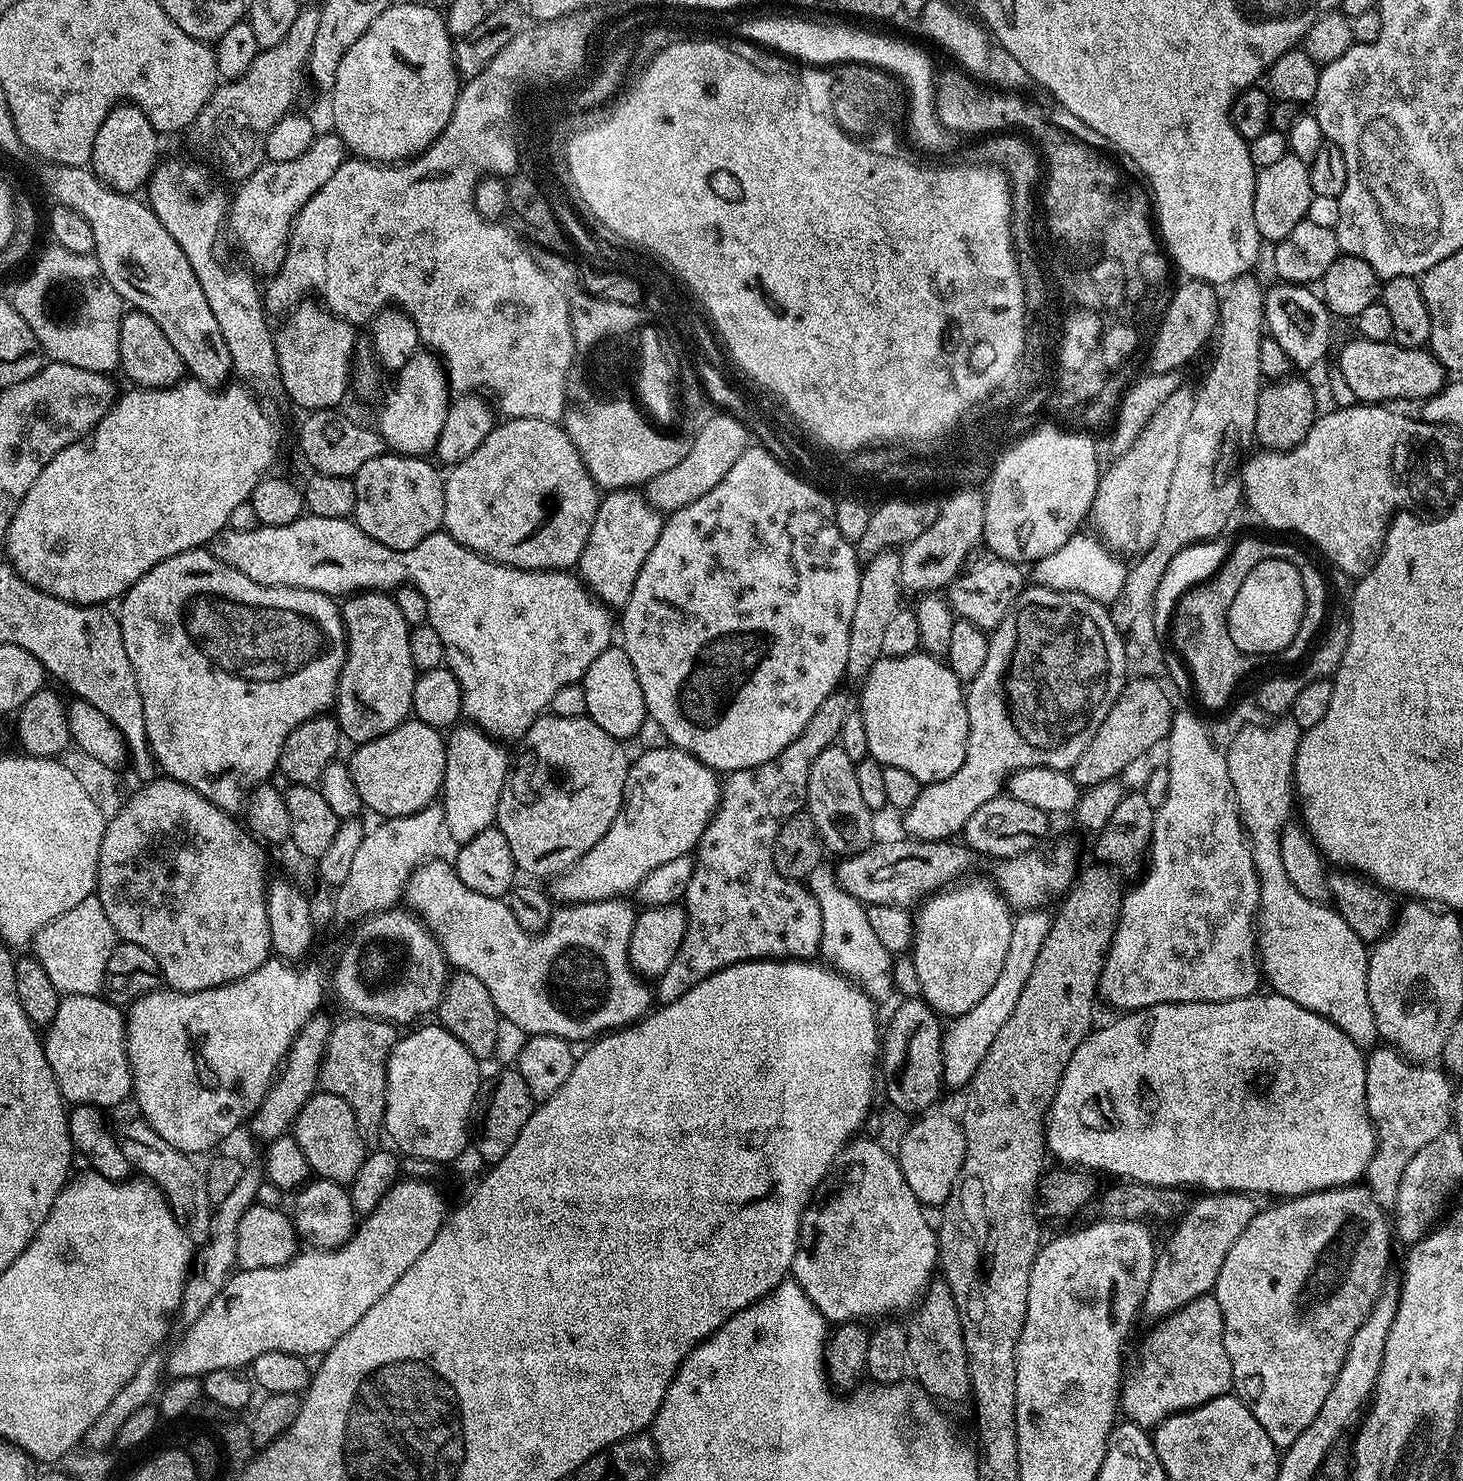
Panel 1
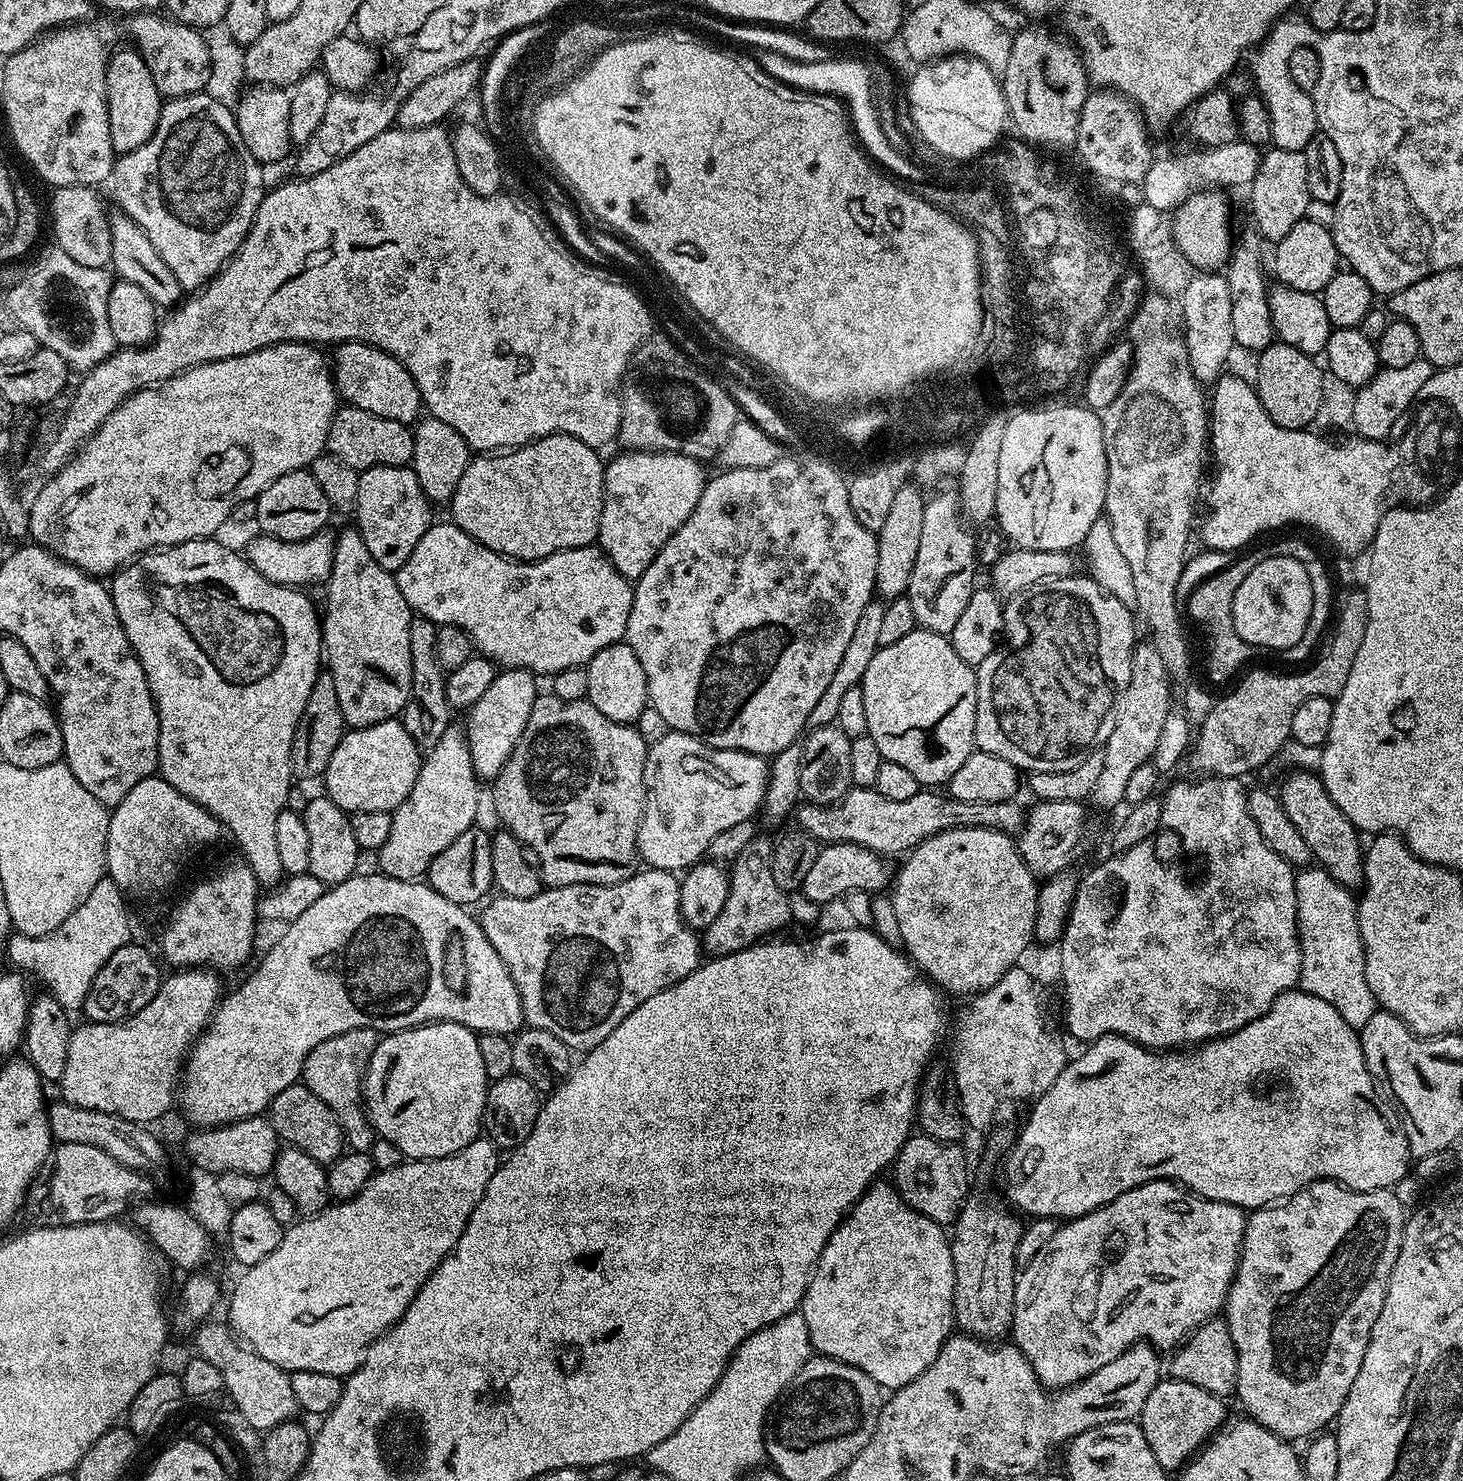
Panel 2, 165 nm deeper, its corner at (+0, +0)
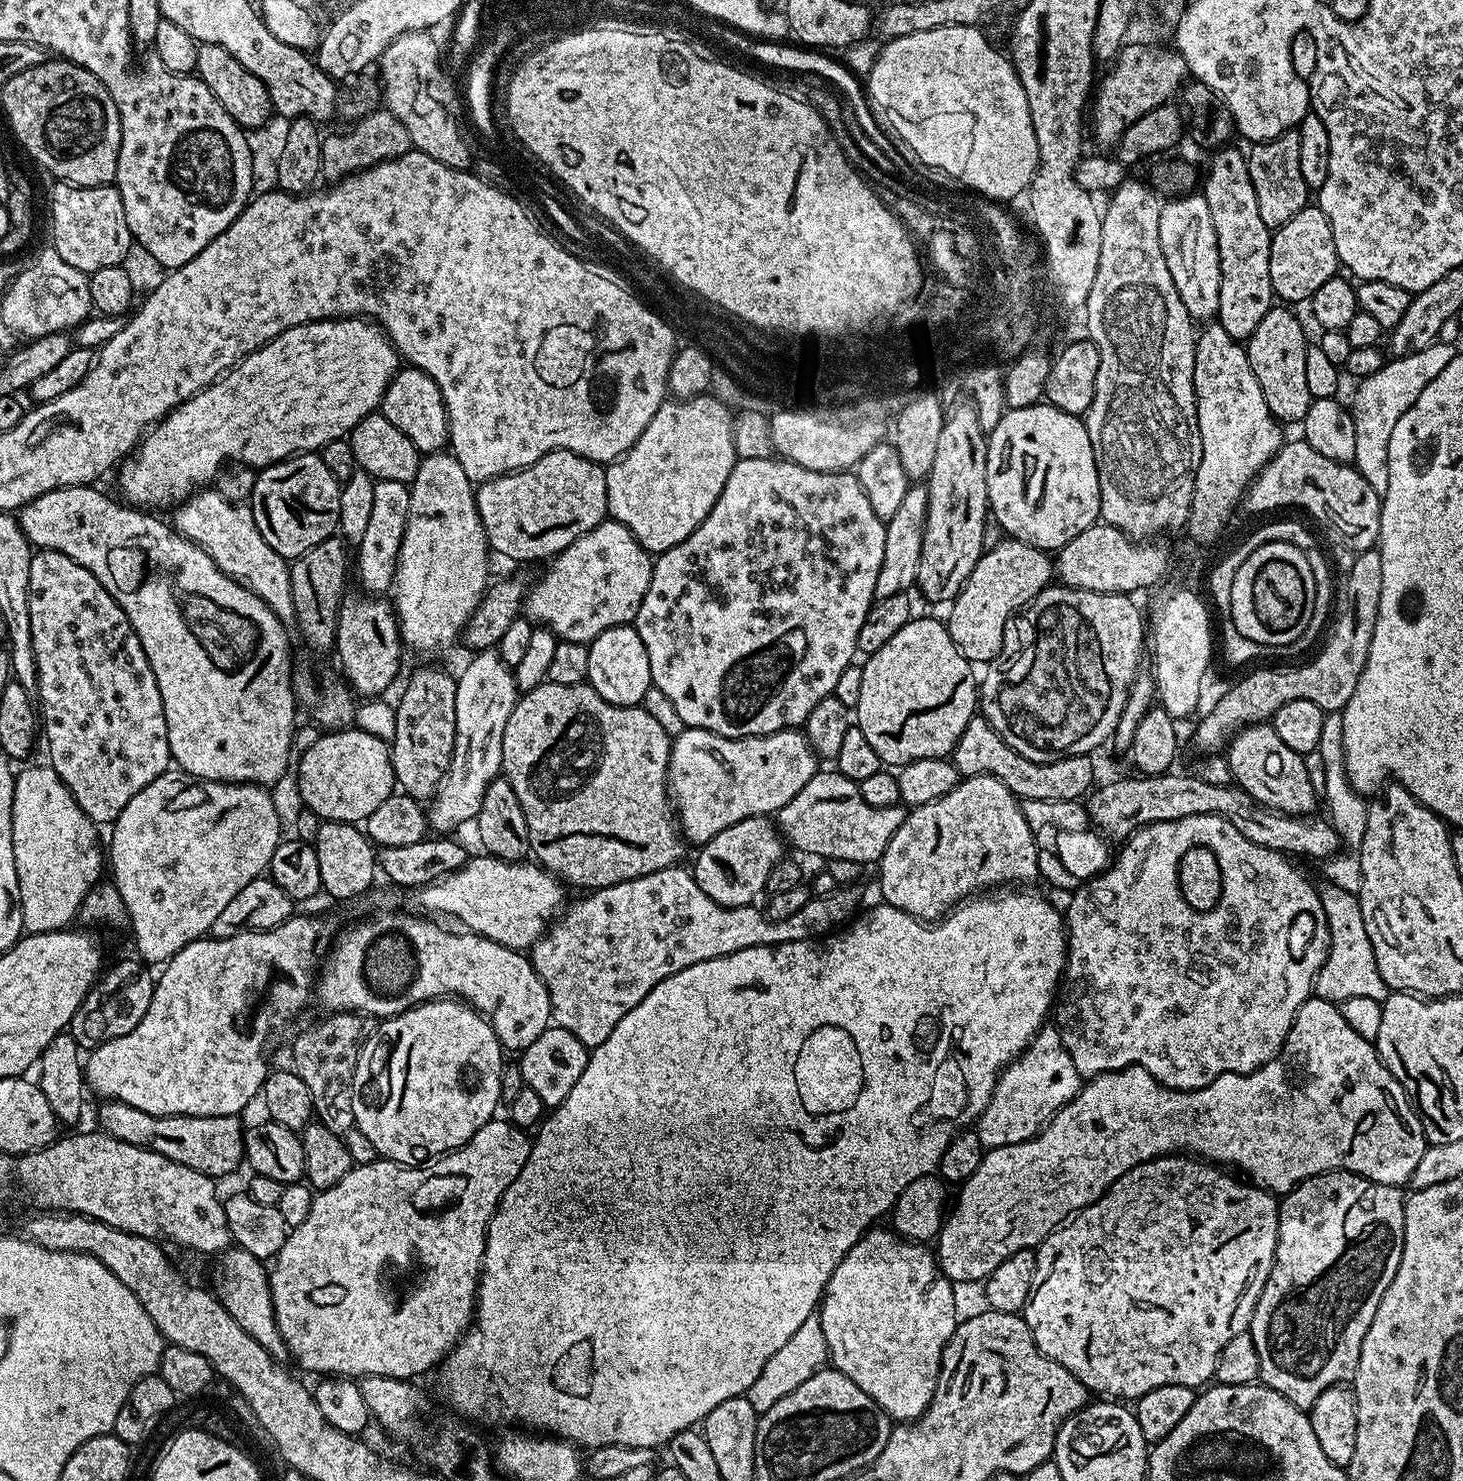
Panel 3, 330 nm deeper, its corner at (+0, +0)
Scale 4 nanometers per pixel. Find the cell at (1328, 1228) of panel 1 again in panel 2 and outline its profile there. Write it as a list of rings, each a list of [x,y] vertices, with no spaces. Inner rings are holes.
[[[1316,1180],[1286,1200],[1247,1213],[1240,1261],[1236,1263],[1236,1273],[1228,1291],[1228,1301],[1222,1309],[1222,1316],[1230,1330],[1230,1338],[1234,1338],[1234,1350],[1238,1354],[1235,1399],[1240,1399],[1241,1406],[1248,1411],[1245,1413],[1266,1426],[1266,1430],[1278,1434],[1286,1441],[1297,1442],[1296,1440],[1303,1441],[1317,1435],[1321,1430],[1327,1429],[1324,1428],[1327,1424],[1329,1427],[1335,1421],[1336,1415],[1342,1410],[1342,1402],[1346,1402],[1346,1394],[1350,1394],[1350,1386],[1354,1386],[1354,1378],[1358,1378],[1358,1370],[1362,1370],[1362,1358],[1366,1358],[1366,1346],[1372,1337],[1374,1322],[1378,1322],[1378,1310],[1382,1310],[1382,1302],[1386,1298],[1390,1270],[1394,1270],[1394,1262],[1402,1246],[1405,1219],[1405,1205],[1400,1204],[1395,1191],[1383,1188],[1355,1192],[1353,1188],[1345,1188],[1335,1180]]]

